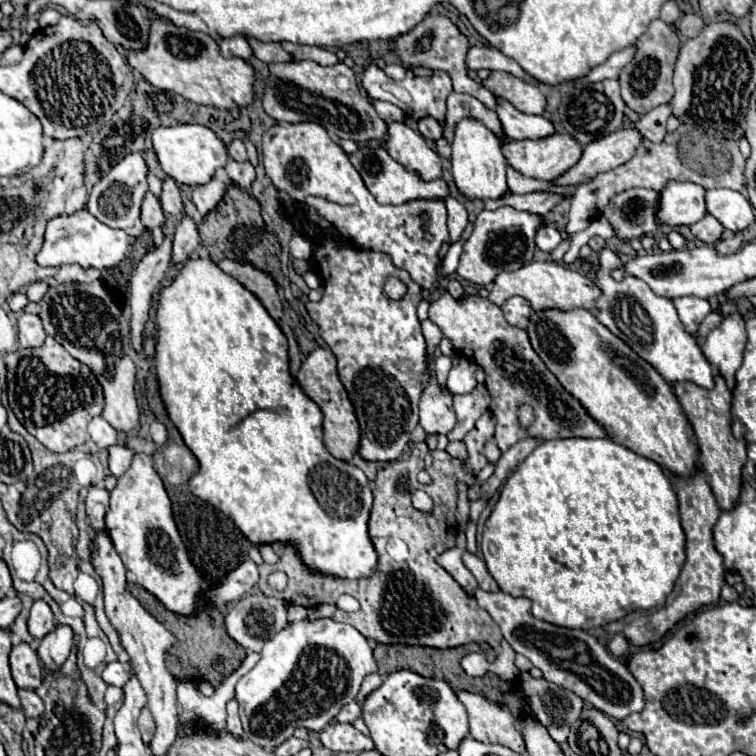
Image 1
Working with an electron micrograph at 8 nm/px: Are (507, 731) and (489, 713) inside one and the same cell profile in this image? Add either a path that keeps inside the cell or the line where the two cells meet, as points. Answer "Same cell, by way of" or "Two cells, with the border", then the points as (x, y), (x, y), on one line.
Same cell, by way of (501, 720)

